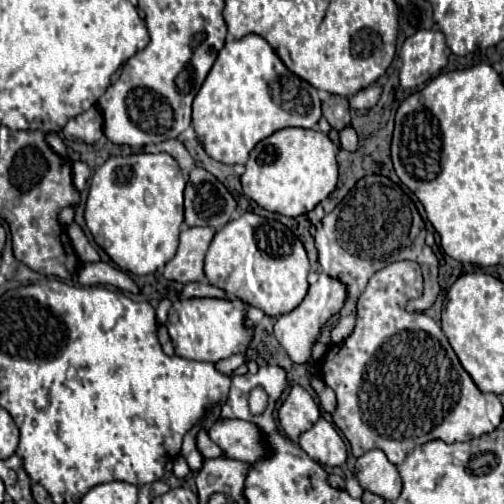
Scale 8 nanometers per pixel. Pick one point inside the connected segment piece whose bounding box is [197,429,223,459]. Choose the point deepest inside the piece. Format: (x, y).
(210, 450)

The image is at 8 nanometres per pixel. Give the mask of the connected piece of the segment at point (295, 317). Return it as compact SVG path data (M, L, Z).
M325 273L317 275L317 281L309 285L309 291L305 295L305 299L287 315L281 315L273 327L273 333L277 337L277 341L283 345L283 349L287 351L287 355L291 357L293 363L297 365L307 365L309 373L315 373L315 365L309 363L311 361L311 347L319 337L321 327L327 323L327 319L335 313L339 313L339 309L343 307L343 299L345 299L345 287L337 281L327 277Z

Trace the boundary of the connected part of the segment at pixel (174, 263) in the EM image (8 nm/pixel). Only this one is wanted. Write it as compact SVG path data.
M187 227L181 231L177 255L165 265L163 277L177 283L203 281L203 257L213 239L213 229L209 227Z

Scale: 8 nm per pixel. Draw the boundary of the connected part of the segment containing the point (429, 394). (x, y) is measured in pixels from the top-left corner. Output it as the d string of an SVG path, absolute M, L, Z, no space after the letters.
M395 261L377 271L357 301L357 325L339 345L331 345L319 361L319 373L325 385L337 395L333 423L343 431L355 457L371 449L381 449L391 463L399 465L417 447L433 439L445 443L471 441L493 431L503 417L503 405L497 395L481 393L469 373L461 367L441 327L427 315L409 313L407 301L423 291L421 267L415 261Z

